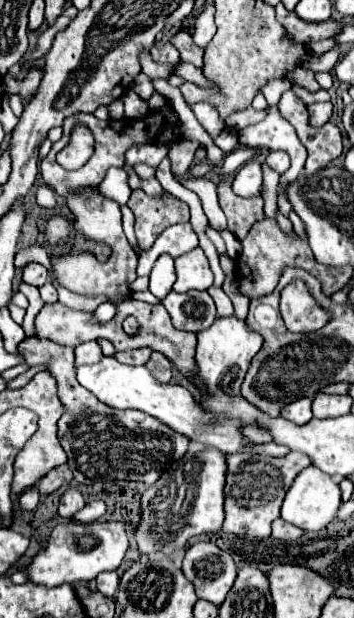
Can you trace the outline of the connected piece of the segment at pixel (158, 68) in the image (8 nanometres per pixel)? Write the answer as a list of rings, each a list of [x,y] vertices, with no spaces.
[[[142,50],[142,52],[140,52],[140,64],[142,64],[142,72],[144,72],[146,76],[168,80],[168,78],[176,72],[176,68],[178,68],[180,62],[176,62],[176,64],[160,64],[160,62],[154,62],[154,60],[152,60],[150,52]]]

